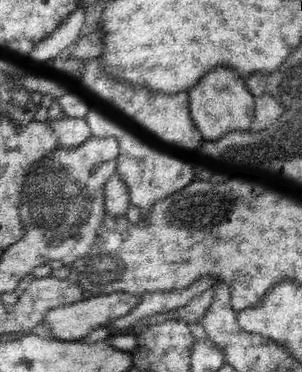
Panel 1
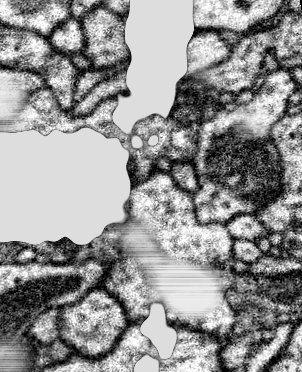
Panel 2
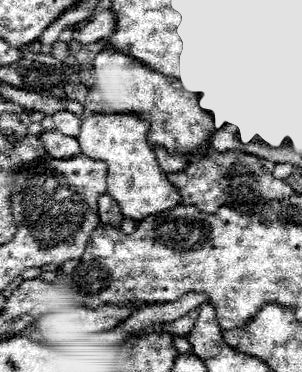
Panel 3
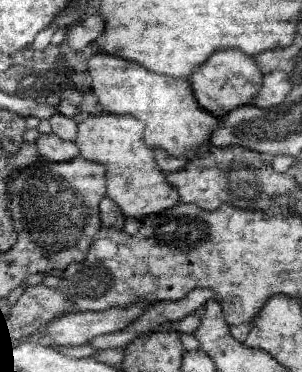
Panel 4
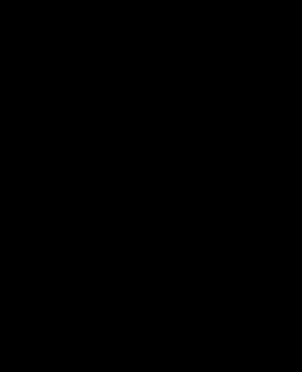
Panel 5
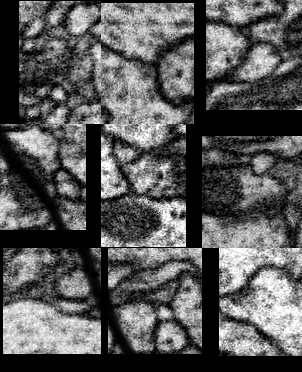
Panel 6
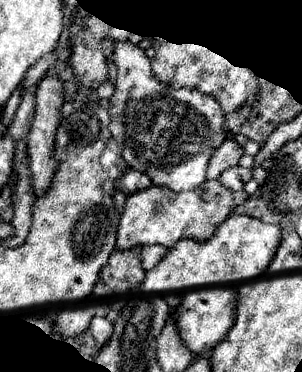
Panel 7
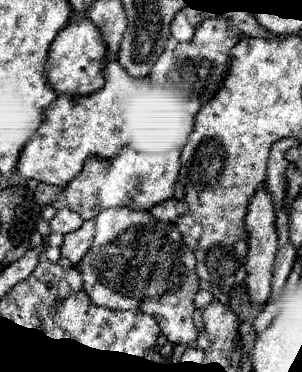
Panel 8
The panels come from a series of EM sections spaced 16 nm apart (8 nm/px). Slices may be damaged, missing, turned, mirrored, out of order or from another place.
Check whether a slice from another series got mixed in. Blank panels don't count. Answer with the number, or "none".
none

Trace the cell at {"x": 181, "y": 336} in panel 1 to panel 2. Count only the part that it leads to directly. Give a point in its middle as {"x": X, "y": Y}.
{"x": 109, "y": 40}

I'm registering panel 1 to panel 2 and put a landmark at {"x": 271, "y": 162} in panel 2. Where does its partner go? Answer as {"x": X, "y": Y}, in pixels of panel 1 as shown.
{"x": 26, "y": 202}

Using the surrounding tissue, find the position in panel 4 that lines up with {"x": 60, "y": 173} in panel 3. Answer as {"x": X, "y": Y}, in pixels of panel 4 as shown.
{"x": 59, "y": 178}

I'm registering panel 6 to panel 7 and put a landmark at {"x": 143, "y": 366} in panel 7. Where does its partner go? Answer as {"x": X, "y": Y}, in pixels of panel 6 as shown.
{"x": 283, "y": 81}

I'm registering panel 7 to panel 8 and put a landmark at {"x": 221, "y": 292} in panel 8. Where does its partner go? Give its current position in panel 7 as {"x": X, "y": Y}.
{"x": 87, "y": 94}

